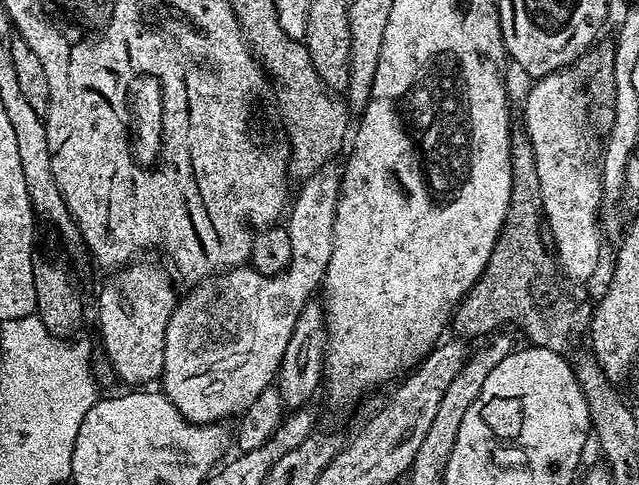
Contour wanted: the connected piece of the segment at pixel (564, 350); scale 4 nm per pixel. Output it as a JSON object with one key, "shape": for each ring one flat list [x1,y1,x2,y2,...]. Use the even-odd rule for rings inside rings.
{"shape":[[521,127,514,128,511,135,511,167,513,186,505,226,497,236,481,277,461,298,451,318,451,329,461,339,484,338,496,334,508,321,514,321,529,336,530,346,550,349,555,355,569,355,581,337,583,341,589,332,595,301,585,293,565,293,566,282,559,272,547,236,539,171,535,171,535,151,531,149,531,139]]}

